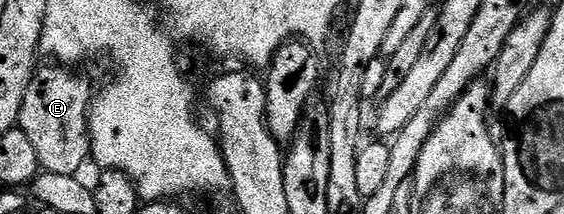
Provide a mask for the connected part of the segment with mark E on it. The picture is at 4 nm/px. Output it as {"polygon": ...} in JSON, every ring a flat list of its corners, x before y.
{"polygon":[[61,64,49,65,53,66,42,65,33,77,31,88,23,100,19,129,27,132,31,144,35,144,44,173,76,175,77,169,91,158,89,108,94,90,83,75,73,71,76,69]]}

